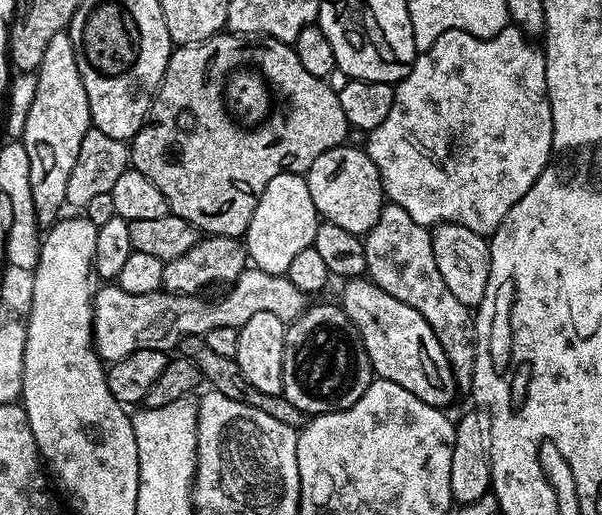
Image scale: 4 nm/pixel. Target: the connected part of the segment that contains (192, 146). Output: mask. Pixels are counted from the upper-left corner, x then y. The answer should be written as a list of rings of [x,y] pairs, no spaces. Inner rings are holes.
[[[222,31],[198,45],[183,45],[170,52],[165,74],[157,88],[157,96],[153,99],[145,126],[133,136],[131,165],[147,175],[147,179],[151,179],[159,191],[163,191],[172,216],[187,219],[187,223],[194,225],[202,234],[241,239],[251,223],[251,215],[255,215],[255,207],[259,207],[263,191],[267,191],[267,183],[271,183],[275,175],[308,173],[311,163],[315,163],[323,151],[331,151],[331,147],[346,144],[350,133],[351,126],[347,115],[343,115],[343,107],[339,107],[337,93],[329,86],[326,78],[311,75],[303,68],[292,44],[277,41],[274,37],[250,39],[245,35]],[[239,47],[243,51],[267,49],[265,57],[269,57],[269,47],[273,47],[273,121],[265,131],[249,135],[249,139],[233,123],[227,123],[225,115],[221,115],[219,103],[215,105],[215,97],[211,97],[211,93],[217,93],[217,67],[221,67],[221,63],[229,65],[233,59],[239,61]]]

